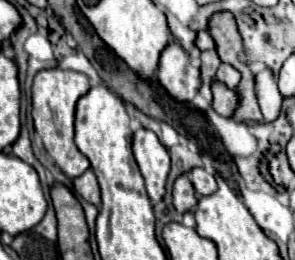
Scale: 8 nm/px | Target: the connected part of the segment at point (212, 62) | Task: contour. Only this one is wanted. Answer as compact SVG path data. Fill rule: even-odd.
M200 56L200 73L202 85L199 93L212 102L211 83L216 78L216 72L221 64L219 56Z

